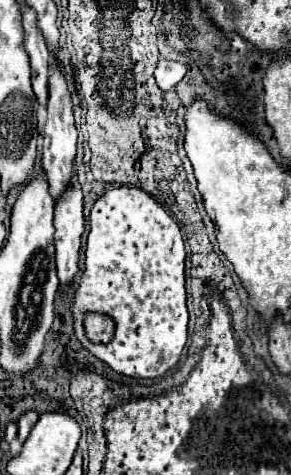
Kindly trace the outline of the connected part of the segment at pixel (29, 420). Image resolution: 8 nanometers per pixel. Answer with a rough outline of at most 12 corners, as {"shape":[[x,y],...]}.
{"shape":[[26,412],[18,422],[18,440],[28,438],[38,420],[36,412]]}

